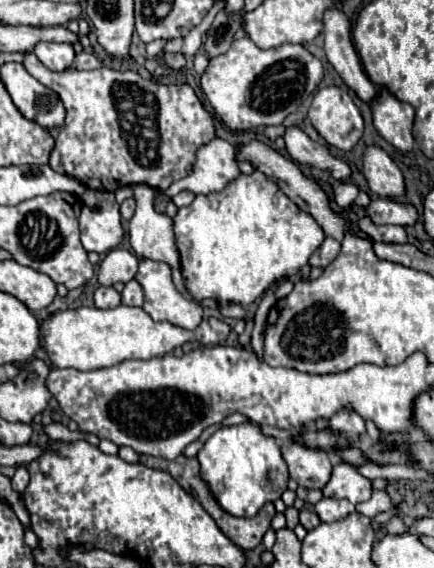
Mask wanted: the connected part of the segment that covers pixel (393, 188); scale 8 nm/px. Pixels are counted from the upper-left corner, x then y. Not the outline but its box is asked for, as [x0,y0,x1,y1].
[363,147,405,199]

